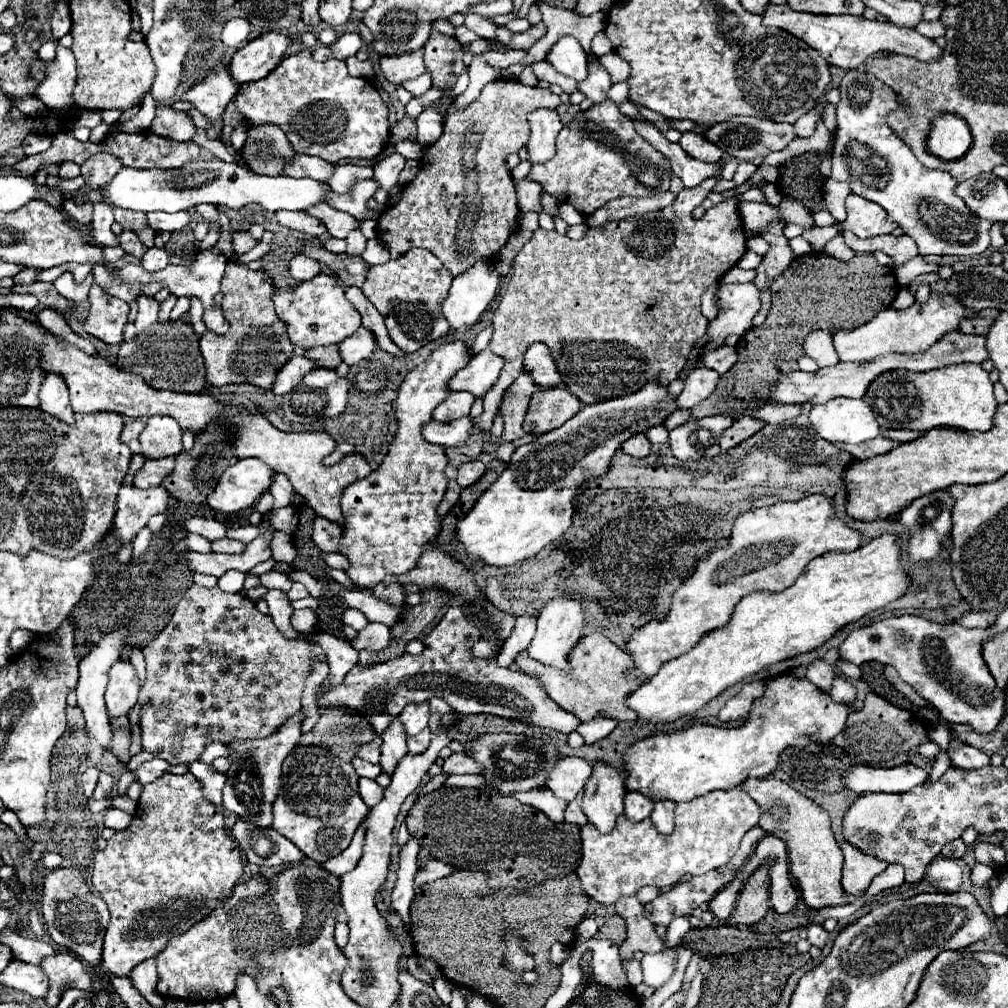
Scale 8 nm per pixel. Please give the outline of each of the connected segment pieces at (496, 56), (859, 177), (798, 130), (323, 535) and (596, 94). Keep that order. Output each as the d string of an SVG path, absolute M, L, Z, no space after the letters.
M509 49L509 51L505 51L505 53L499 53L499 51L485 51L485 53L481 53L483 55L483 59L493 67L493 69L507 69L509 65L513 65L513 63L519 63L525 55L523 55L523 51L513 51L513 49Z
M861 69L847 71L841 79L839 91L841 101L837 105L837 131L831 155L831 177L835 181L849 183L855 195L881 205L887 211L889 219L899 223L903 233L917 243L919 255L981 255L989 247L989 229L993 221L983 221L981 217L975 217L969 211L965 201L955 195L957 181L949 173L927 169L923 163L919 163L919 159L911 153L911 149L905 143L899 143L899 137L895 137L885 119L897 107L895 91L877 77L871 77L871 73Z
M825 101L817 103L817 107L813 111L809 111L807 115L803 115L801 119L797 119L797 123L793 125L795 127L795 137L811 137L813 131L815 131L815 125L817 125L817 117L819 117L819 111L825 109Z
M315 517L313 523L313 541L321 551L337 551L339 549L339 541L341 541L341 525L335 521L329 521L325 517Z
M589 59L587 65L589 65L589 75L585 81L579 83L579 91L585 93L585 97L591 99L593 103L607 101L607 89L611 87L609 73L601 63L597 63L597 59Z

